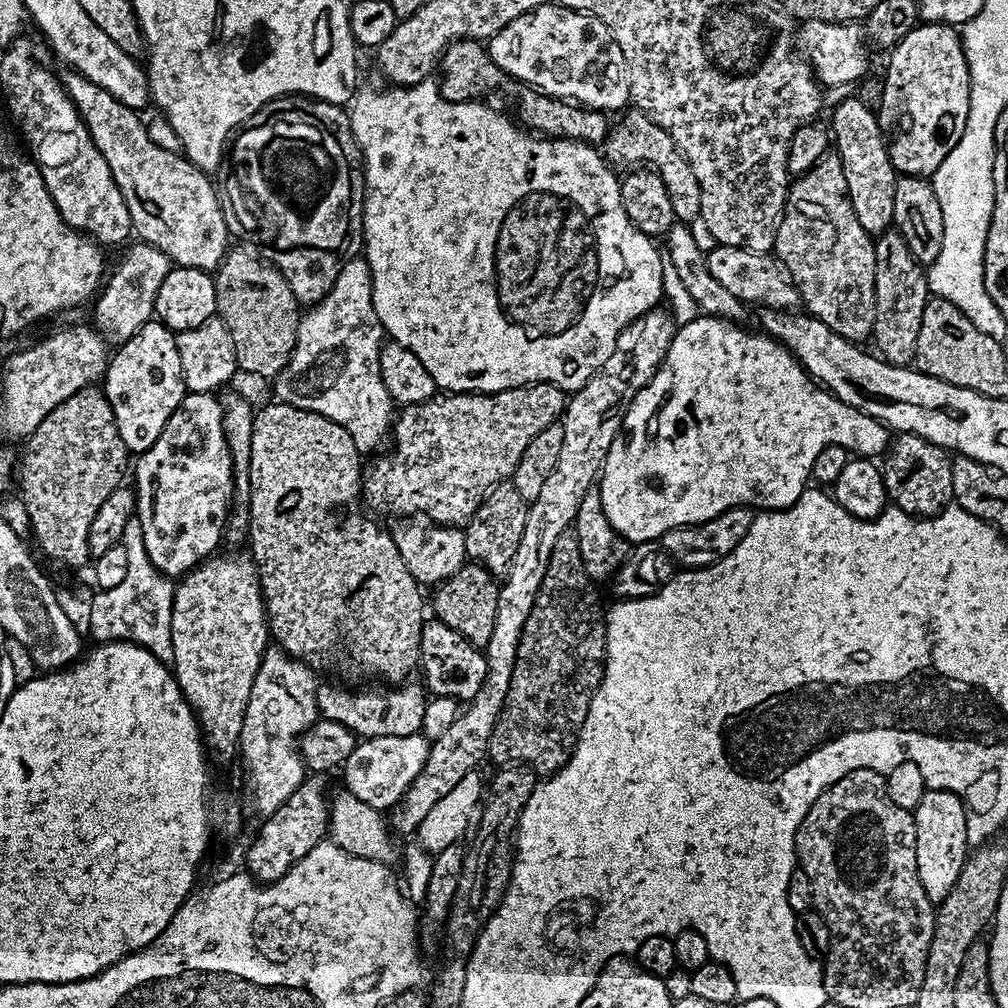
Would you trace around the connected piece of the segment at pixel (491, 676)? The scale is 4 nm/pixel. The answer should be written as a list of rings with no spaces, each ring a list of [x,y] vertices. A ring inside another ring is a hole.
[[[660,306],[651,308],[628,325],[627,335],[621,339],[618,351],[583,386],[567,397],[562,417],[562,451],[559,452],[558,462],[554,470],[550,470],[550,478],[546,478],[538,498],[531,500],[528,505],[522,542],[518,542],[514,562],[500,584],[494,634],[490,636],[488,647],[483,649],[486,658],[486,682],[482,682],[482,690],[478,690],[478,694],[467,703],[450,726],[450,730],[431,741],[426,766],[422,766],[418,778],[414,778],[406,794],[390,809],[390,828],[397,837],[411,837],[416,833],[422,826],[422,818],[430,814],[430,809],[441,798],[446,798],[446,794],[450,794],[450,790],[454,790],[454,786],[458,786],[458,782],[466,778],[466,774],[477,771],[476,763],[485,759],[492,727],[498,722],[500,711],[506,702],[506,694],[510,690],[516,647],[522,638],[524,623],[526,618],[530,618],[530,610],[534,610],[542,578],[546,578],[546,566],[550,566],[550,550],[554,550],[558,534],[569,531],[575,525],[578,506],[582,506],[582,498],[586,498],[586,494],[593,491],[610,446],[624,425],[624,415],[632,405],[633,398],[648,385],[659,370],[673,338],[676,337],[676,330],[677,325],[672,319],[671,311]]]

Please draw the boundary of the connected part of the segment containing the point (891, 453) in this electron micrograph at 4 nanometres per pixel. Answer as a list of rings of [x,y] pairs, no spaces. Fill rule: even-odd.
[[[909,432],[899,433],[888,445],[882,460],[882,471],[889,501],[908,516],[937,516],[953,503],[952,456],[948,449],[939,448],[926,438]]]

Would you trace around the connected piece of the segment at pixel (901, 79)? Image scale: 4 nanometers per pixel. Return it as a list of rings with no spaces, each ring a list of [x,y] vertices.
[[[927,22],[921,23],[919,26],[914,27],[910,30],[910,34],[906,34],[906,38],[902,38],[902,42],[896,45],[895,48],[891,49],[890,55],[892,56],[888,60],[888,76],[885,75],[883,77],[884,82],[884,97],[882,98],[882,106],[880,107],[878,113],[878,119],[880,121],[880,127],[885,129],[887,135],[890,137],[888,140],[888,153],[890,154],[890,158],[892,159],[892,165],[896,168],[897,173],[903,174],[905,176],[922,176],[925,178],[931,177],[932,173],[938,170],[938,166],[942,166],[942,162],[946,158],[946,154],[950,154],[950,150],[954,150],[954,146],[959,142],[962,138],[962,134],[966,130],[966,118],[968,117],[968,111],[970,110],[970,78],[968,76],[968,63],[966,62],[966,58],[964,57],[964,45],[962,43],[962,36],[959,31],[953,25],[950,24],[929,24]]]

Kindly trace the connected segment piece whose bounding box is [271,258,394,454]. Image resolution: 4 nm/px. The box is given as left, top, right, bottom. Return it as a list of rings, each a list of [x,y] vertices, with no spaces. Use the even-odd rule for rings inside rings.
[[[349,258],[345,260],[342,270],[334,282],[334,286],[317,304],[311,305],[311,307],[301,315],[300,325],[296,331],[296,345],[294,346],[294,350],[290,354],[290,358],[286,362],[284,369],[274,377],[271,384],[273,390],[276,391],[275,399],[279,401],[279,403],[289,404],[290,406],[301,408],[307,412],[316,412],[319,416],[325,416],[334,422],[338,422],[338,426],[342,426],[352,435],[356,449],[362,454],[368,454],[368,452],[374,451],[375,448],[383,442],[384,435],[386,435],[387,432],[389,435],[390,429],[393,427],[394,411],[392,412],[392,408],[394,409],[394,401],[390,398],[390,394],[382,382],[382,374],[380,373],[380,350],[386,343],[386,333],[382,322],[378,318],[378,314],[374,310],[374,302],[372,301],[372,272],[368,269],[367,259],[359,259],[360,260]]]

